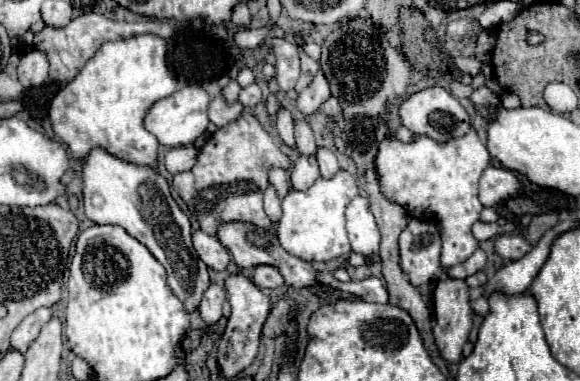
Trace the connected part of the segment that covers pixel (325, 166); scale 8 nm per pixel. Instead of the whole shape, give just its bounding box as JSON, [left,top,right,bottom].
[316,148,340,176]

